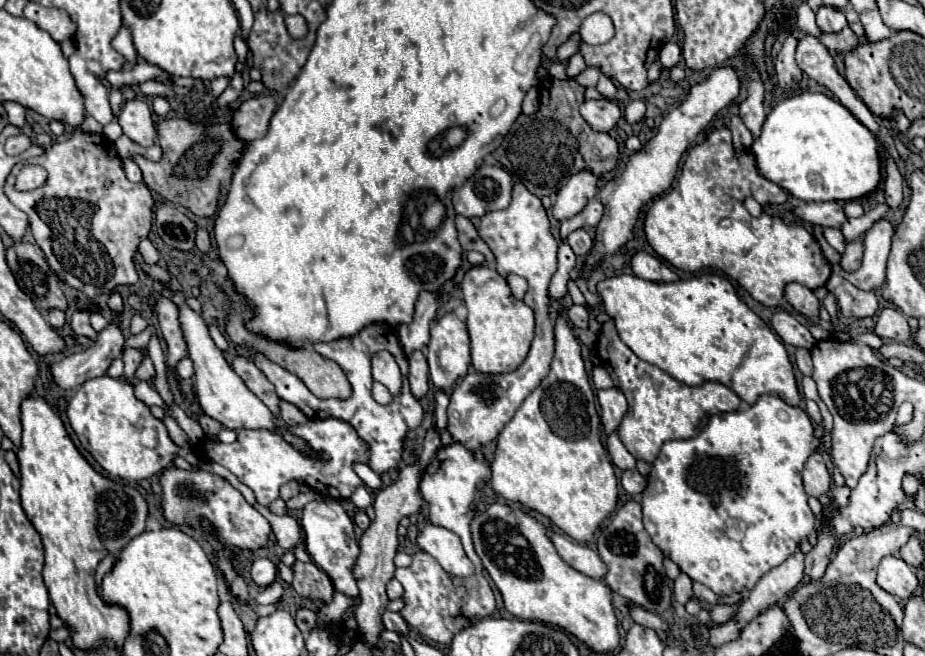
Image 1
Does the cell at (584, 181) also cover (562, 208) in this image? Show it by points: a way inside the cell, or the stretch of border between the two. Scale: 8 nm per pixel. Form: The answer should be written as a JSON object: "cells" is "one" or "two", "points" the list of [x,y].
{"cells":"one","points":[[572,190]]}

